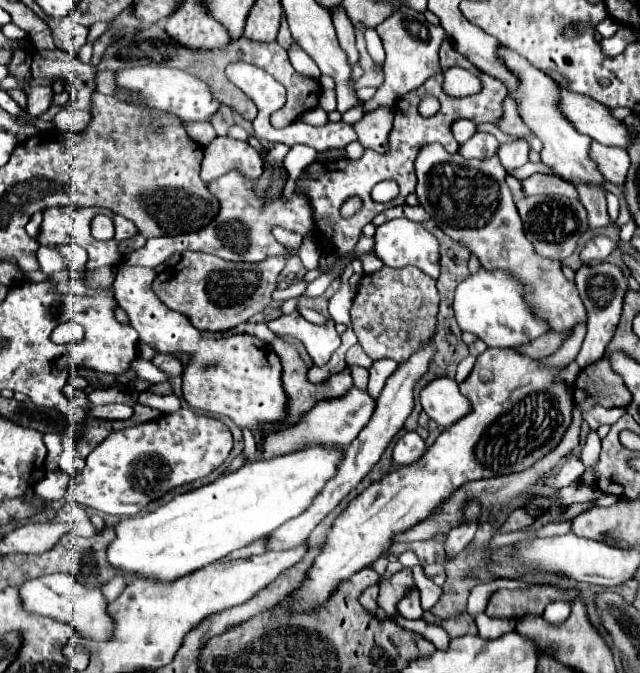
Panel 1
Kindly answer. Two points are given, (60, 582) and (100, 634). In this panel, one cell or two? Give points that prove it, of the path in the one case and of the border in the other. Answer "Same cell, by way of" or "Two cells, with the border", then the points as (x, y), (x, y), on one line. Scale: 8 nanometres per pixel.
Same cell, by way of (100, 626)

